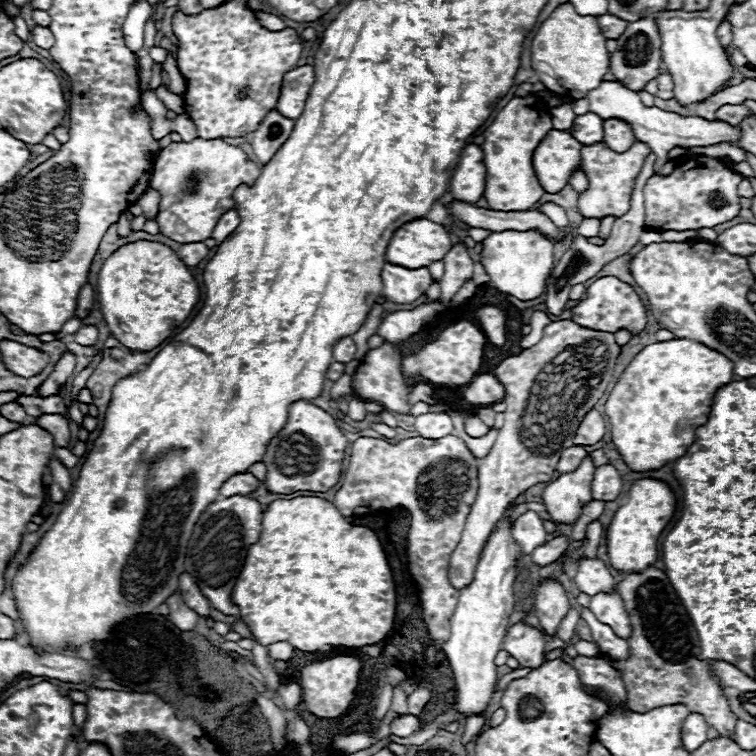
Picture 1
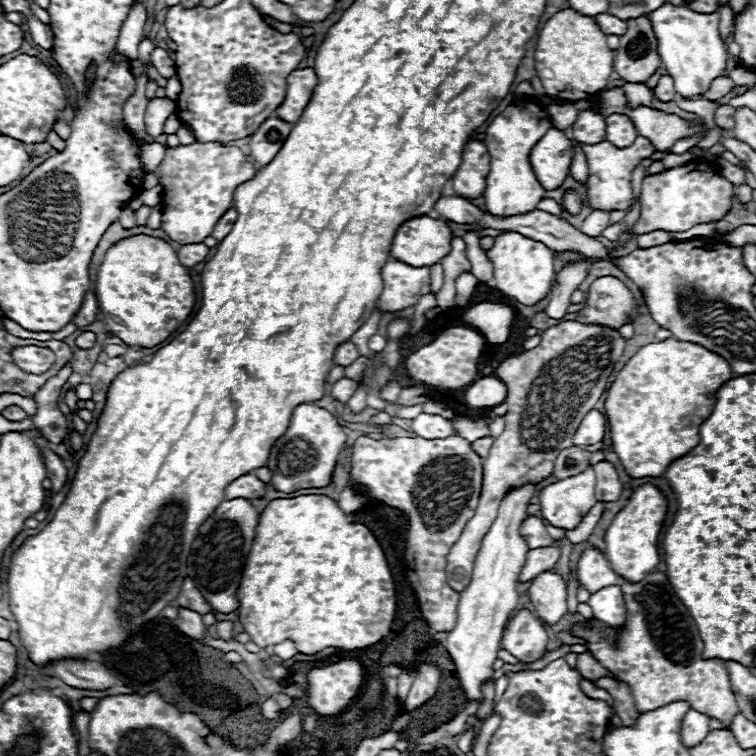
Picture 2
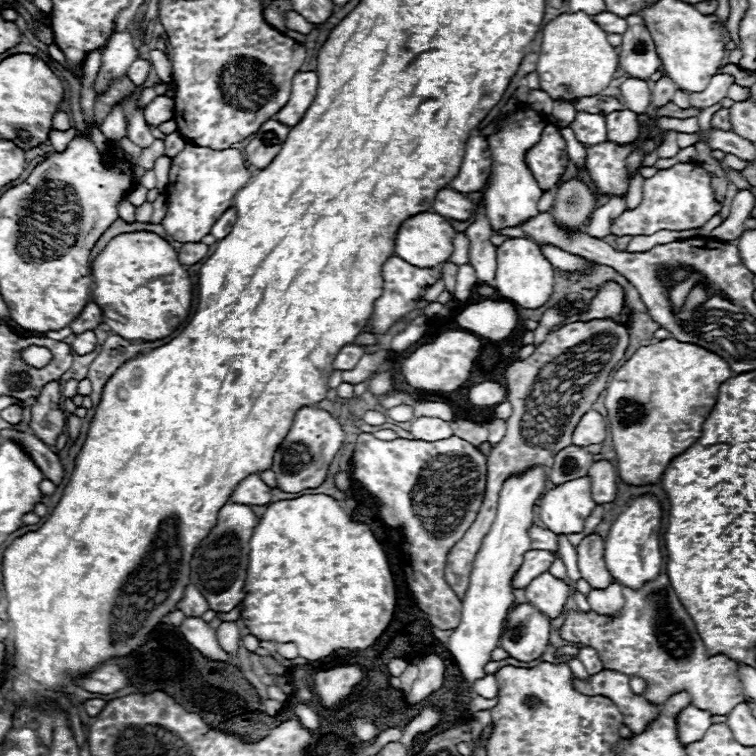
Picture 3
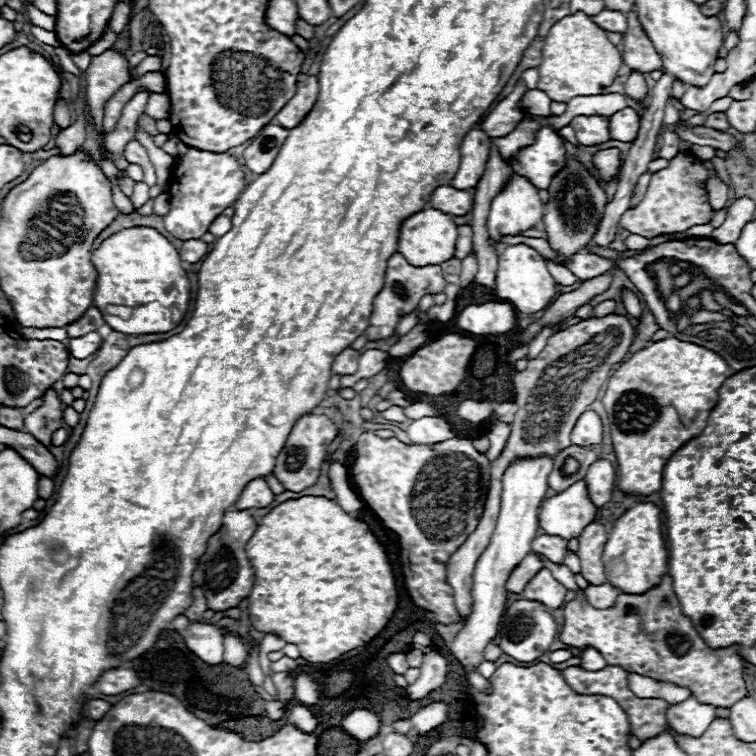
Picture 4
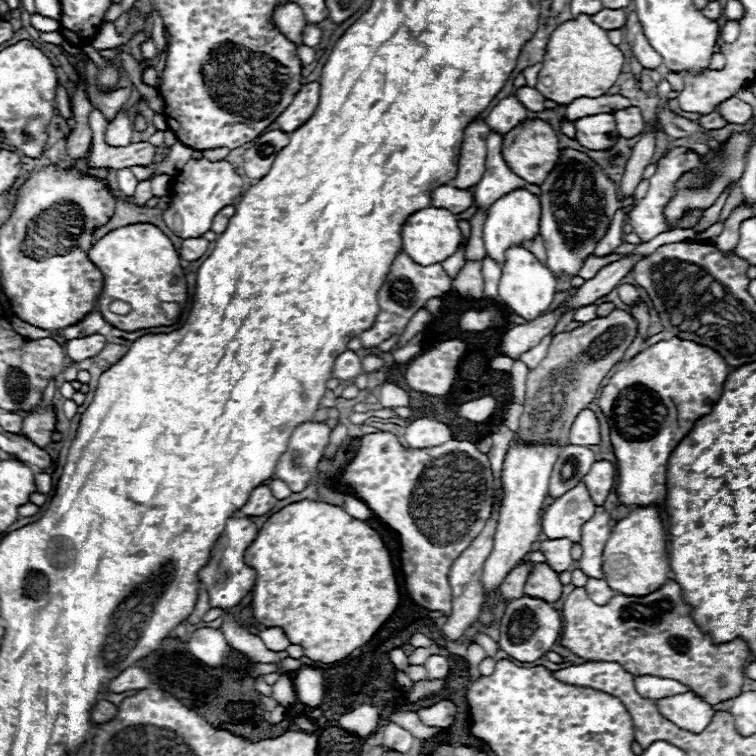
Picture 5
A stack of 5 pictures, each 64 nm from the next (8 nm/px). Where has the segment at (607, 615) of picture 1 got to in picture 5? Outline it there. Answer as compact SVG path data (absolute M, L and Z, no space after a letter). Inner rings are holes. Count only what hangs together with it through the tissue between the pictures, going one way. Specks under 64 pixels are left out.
M588 578L588 584L586 584L584 588L586 588L590 600L592 600L594 604L598 604L598 606L606 604L610 598L616 596L616 592L606 584L606 580L594 580L594 578Z

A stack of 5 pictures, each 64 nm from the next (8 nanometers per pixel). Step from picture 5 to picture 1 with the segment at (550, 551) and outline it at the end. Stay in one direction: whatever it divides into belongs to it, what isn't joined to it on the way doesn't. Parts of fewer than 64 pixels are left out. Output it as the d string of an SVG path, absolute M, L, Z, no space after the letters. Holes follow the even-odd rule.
M528 510L520 514L512 524L512 538L518 542L524 554L530 554L534 548L542 546L548 540L548 532L542 526L542 520L536 512Z

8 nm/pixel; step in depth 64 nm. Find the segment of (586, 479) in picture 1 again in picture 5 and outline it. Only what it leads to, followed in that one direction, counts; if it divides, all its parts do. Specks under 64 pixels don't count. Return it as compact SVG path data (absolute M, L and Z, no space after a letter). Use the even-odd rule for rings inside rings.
M578 482L570 492L548 504L542 514L542 530L548 538L568 538L580 542L582 526L594 516L596 504L592 502L586 486Z

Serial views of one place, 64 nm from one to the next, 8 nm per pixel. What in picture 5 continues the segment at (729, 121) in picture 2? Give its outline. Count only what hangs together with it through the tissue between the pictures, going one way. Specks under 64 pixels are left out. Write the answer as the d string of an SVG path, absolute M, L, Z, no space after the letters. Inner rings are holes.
M710 112L710 114L706 114L706 116L700 116L698 124L700 124L702 128L706 128L706 130L718 130L718 128L724 128L728 122L726 122L718 112Z

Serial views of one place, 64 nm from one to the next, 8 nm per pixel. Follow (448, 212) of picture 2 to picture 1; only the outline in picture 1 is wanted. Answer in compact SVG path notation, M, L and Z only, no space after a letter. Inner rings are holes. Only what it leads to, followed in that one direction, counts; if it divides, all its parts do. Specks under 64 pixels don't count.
M454 200L450 210L456 218L464 220L472 228L484 228L484 230L490 230L490 232L502 232L502 230L520 230L522 232L522 230L538 228L548 238L558 236L558 228L552 224L552 220L538 210L498 212L498 210L476 208L472 204L458 202L458 200Z

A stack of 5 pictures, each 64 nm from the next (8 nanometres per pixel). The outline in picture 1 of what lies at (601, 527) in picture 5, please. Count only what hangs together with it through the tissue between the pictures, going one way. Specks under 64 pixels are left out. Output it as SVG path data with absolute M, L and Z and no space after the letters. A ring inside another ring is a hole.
M598 558L582 560L578 564L574 582L576 582L578 590L588 596L596 596L598 592L610 592L614 586L614 578L608 572L608 566Z

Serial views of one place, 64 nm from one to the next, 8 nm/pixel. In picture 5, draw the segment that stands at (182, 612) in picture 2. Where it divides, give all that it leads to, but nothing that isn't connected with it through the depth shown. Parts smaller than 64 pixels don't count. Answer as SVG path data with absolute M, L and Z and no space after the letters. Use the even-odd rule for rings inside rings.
M196 628L192 636L186 640L190 652L208 666L220 666L224 652L228 650L228 642L224 634L216 628Z

